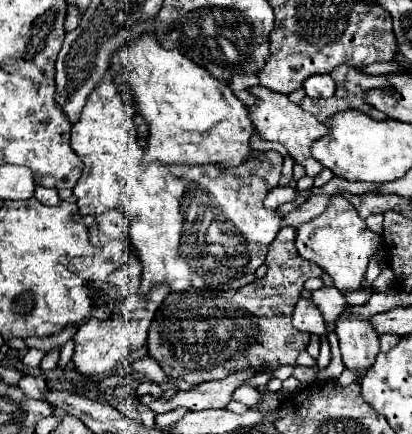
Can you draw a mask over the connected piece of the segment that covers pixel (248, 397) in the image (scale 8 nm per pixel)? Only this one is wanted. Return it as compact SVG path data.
M239 386L237 390L235 390L235 400L239 400L239 402L243 402L245 406L249 406L249 408L253 408L253 406L261 406L263 404L263 392L257 392L255 388L251 388L251 386Z

